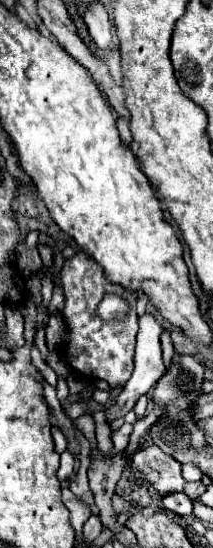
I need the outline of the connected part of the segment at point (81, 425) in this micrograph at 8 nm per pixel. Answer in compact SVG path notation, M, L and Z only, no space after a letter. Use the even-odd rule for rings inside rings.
M83 415L74 421L76 427L83 432L86 438L89 438L89 442L92 442L91 438L95 438L95 422L90 415Z

